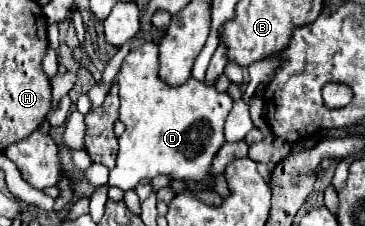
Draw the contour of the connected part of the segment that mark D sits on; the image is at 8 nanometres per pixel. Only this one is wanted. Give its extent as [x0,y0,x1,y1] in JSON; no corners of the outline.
[110,41,232,191]

